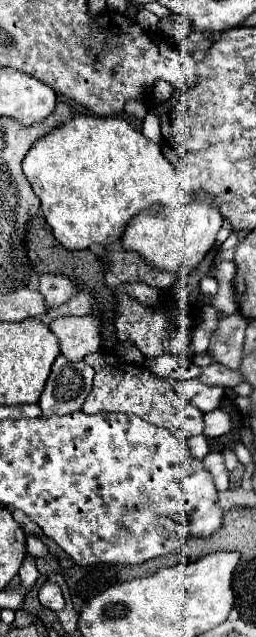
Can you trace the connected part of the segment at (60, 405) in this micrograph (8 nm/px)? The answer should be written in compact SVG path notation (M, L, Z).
M59 355L51 367L45 391L39 399L45 417L81 411L85 397L91 393L93 367L85 361L69 361Z

